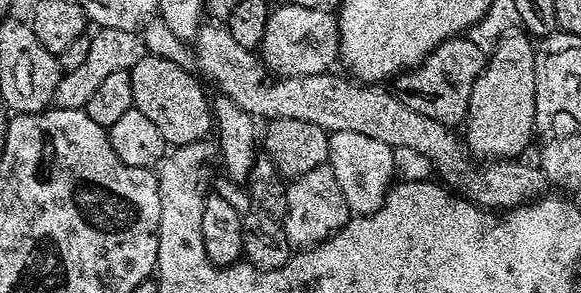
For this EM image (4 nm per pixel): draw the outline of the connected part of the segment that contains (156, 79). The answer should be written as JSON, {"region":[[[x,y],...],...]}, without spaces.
{"region":[[[146,55],[129,70],[133,108],[143,111],[143,115],[155,123],[159,135],[163,135],[165,144],[169,147],[206,140],[214,124],[211,101],[208,96],[205,98],[205,93],[201,90],[202,82],[185,68],[184,64],[171,59]]]}

